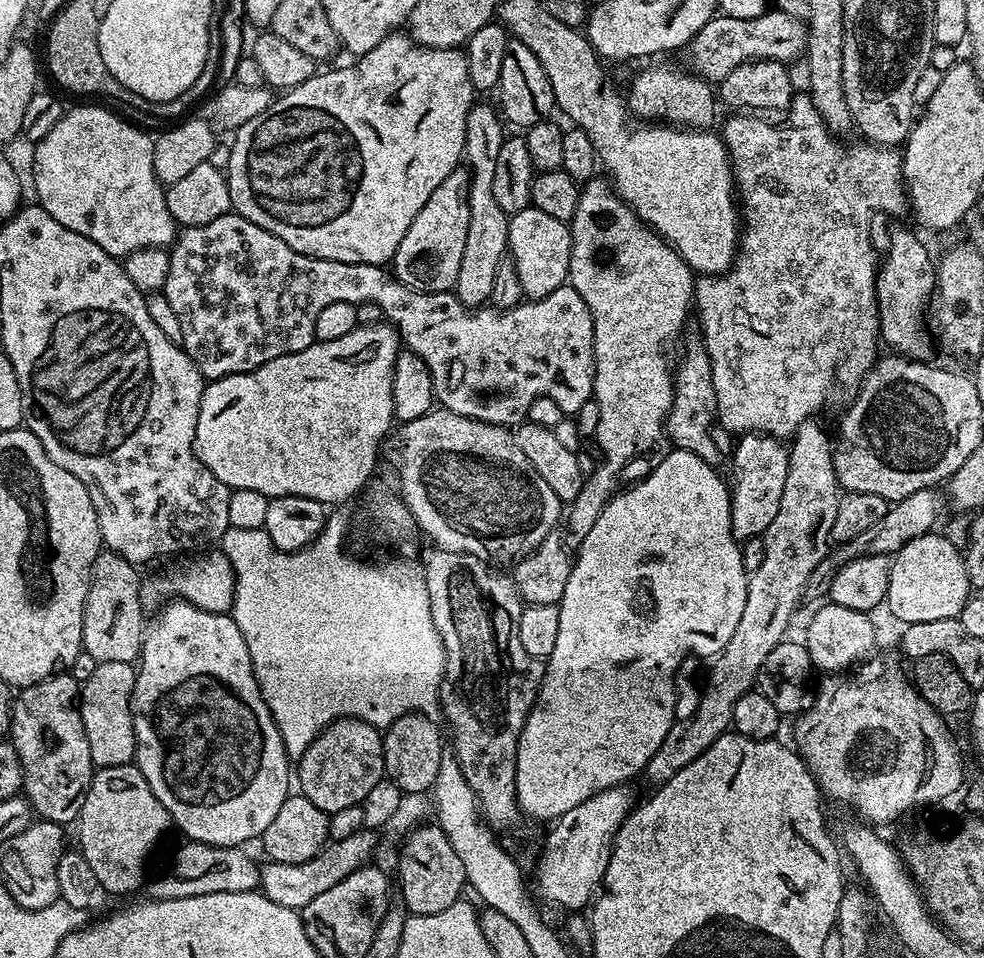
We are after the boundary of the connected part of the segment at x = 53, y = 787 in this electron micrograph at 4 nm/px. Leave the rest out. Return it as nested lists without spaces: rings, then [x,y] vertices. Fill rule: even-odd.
[[[61,674],[19,689],[12,701],[10,743],[22,766],[23,795],[39,819],[61,826],[79,821],[94,771],[90,742],[86,742],[80,717],[80,690],[81,685],[72,675]]]

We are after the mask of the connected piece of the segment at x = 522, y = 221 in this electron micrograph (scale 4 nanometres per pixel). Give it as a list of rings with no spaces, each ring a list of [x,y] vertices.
[[[531,206],[521,212],[511,213],[507,255],[514,262],[514,270],[518,270],[518,282],[527,299],[541,300],[546,298],[546,294],[563,286],[570,270],[571,245],[572,230],[565,221]]]

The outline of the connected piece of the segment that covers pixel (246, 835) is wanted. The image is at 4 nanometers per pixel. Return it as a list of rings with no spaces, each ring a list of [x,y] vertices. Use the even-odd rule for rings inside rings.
[[[173,599],[165,603],[156,613],[156,621],[147,625],[144,633],[144,644],[140,647],[140,659],[136,670],[136,681],[132,691],[132,721],[136,735],[137,768],[142,770],[146,782],[150,782],[150,790],[154,790],[154,798],[162,802],[168,812],[169,821],[185,832],[189,841],[197,844],[213,844],[223,848],[234,848],[247,845],[247,840],[259,841],[263,837],[266,826],[274,822],[282,802],[290,795],[288,779],[293,779],[294,772],[288,769],[290,757],[282,742],[282,734],[262,698],[259,686],[254,678],[254,666],[250,662],[250,650],[246,650],[246,638],[242,638],[242,630],[233,622],[231,615],[210,613],[185,600]]]

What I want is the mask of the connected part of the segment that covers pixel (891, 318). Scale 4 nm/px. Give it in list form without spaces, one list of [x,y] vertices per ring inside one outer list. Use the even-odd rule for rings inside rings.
[[[896,232],[888,240],[888,253],[883,253],[876,273],[876,312],[880,315],[880,338],[897,356],[906,356],[910,360],[927,361],[934,348],[934,340],[928,337],[926,313],[936,290],[936,264],[934,256],[928,253],[928,248],[912,232]]]

